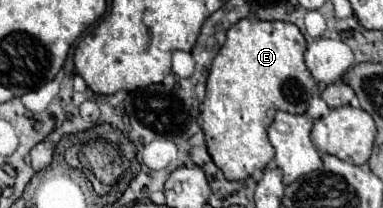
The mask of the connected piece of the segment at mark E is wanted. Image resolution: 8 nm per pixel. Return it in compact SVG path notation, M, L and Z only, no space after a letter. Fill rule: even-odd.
M240 19L228 29L226 43L212 61L206 99L200 105L208 153L228 181L246 179L274 159L266 131L276 111L306 111L316 81L304 65L304 51L306 39L294 23Z

